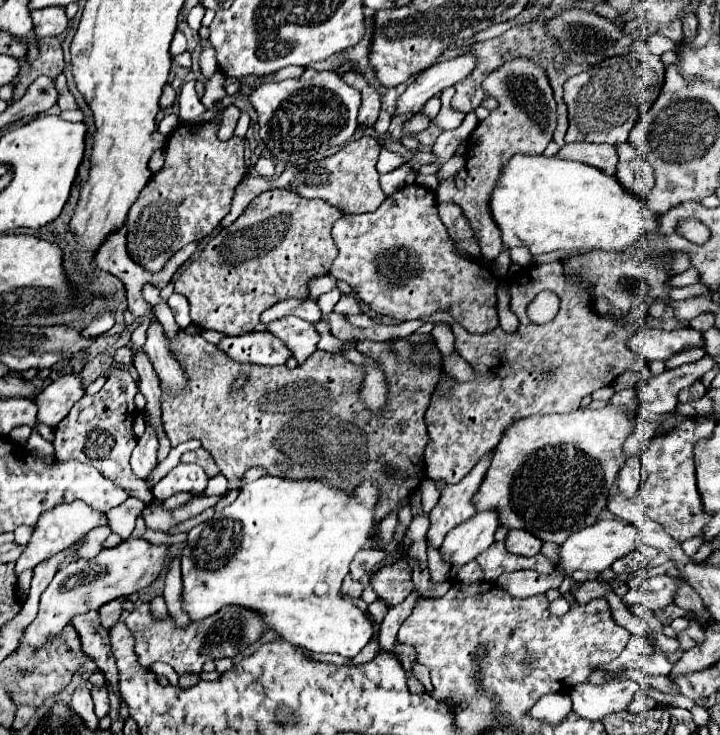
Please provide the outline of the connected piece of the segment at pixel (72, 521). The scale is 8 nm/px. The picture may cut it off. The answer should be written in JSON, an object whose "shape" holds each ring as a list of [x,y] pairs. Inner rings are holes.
{"shape":[[[75,500],[70,504],[62,504],[58,508],[52,508],[50,512],[42,514],[42,520],[38,520],[38,524],[34,526],[32,538],[26,544],[24,552],[20,554],[20,558],[16,560],[16,574],[38,566],[42,560],[52,558],[58,552],[64,552],[66,548],[70,548],[74,542],[78,542],[82,536],[86,536],[92,528],[98,526],[106,526],[108,518],[102,512],[94,512],[91,507],[86,505],[81,500]]]}

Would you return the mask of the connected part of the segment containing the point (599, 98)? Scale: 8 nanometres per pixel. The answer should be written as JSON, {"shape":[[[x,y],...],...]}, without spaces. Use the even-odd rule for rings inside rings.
{"shape":[[[650,52],[614,56],[578,76],[572,76],[564,84],[564,102],[568,106],[570,118],[566,142],[592,142],[612,146],[626,142],[638,116],[642,116],[658,98],[662,80],[664,64],[660,56],[654,56]]]}

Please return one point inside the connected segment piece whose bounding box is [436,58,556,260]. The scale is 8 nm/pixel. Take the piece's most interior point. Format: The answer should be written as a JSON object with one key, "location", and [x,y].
{"location":[524,122]}

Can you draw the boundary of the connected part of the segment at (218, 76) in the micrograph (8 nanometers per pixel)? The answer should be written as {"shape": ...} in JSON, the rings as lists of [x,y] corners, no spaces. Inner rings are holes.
{"shape":[[[217,71],[205,84],[205,92],[201,100],[207,109],[213,109],[216,102],[227,96],[225,80],[224,74]]]}

